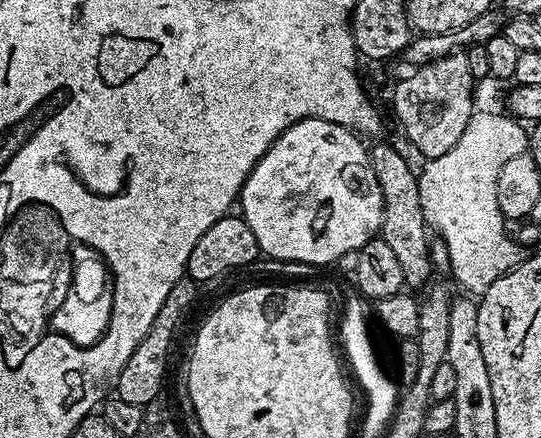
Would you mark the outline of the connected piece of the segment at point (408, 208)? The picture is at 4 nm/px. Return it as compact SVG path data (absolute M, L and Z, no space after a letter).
M378 144L369 149L372 170L376 170L376 182L380 182L380 194L384 198L384 218L380 239L388 242L388 247L396 254L400 262L400 270L404 270L404 285L410 290L422 290L431 283L435 275L434 267L430 264L430 240L428 225L424 218L424 210L420 202L420 186L418 185L418 172L410 169L410 164L390 144Z

